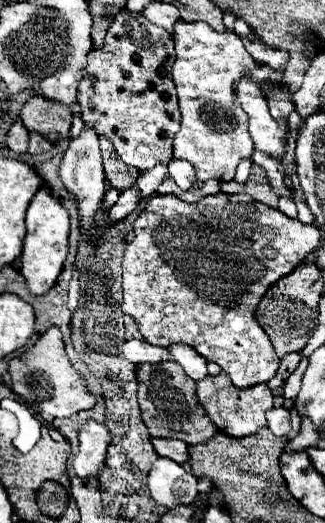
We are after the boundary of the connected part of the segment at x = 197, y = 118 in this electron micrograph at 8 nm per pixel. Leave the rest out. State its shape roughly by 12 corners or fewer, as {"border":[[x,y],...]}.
{"border":[[179,20],[173,158],[197,180],[253,154],[235,82],[255,66],[235,32]]}

